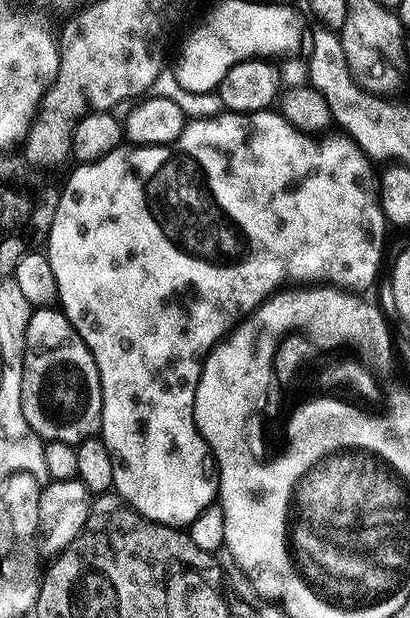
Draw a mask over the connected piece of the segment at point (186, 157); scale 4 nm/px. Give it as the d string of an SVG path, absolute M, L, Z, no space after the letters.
M259 109L257 113L220 111L217 117L200 117L197 121L189 120L185 124L184 130L178 135L178 139L172 142L171 145L129 144L127 147L110 151L110 155L106 155L97 161L77 164L75 166L76 170L69 175L68 182L65 183L64 190L61 191L60 198L56 201L56 210L52 213L52 226L48 229L48 246L46 246L46 252L50 259L50 267L54 270L54 281L58 283L56 295L59 308L66 315L69 323L76 328L78 335L86 343L86 347L90 347L90 351L94 355L94 363L98 363L98 375L102 383L102 423L100 424L99 436L106 443L106 447L112 456L112 466L114 467L112 489L119 493L121 499L130 508L137 509L146 519L157 521L163 525L187 527L192 524L194 519L198 519L198 515L202 515L202 511L206 511L206 507L210 507L217 500L218 470L216 467L216 458L209 451L206 439L198 431L196 420L194 419L194 395L198 391L198 379L202 375L204 358L208 356L208 352L216 346L216 343L223 341L249 313L253 313L262 302L268 300L273 293L277 292L281 287L287 286L289 283L331 283L335 288L345 291L364 291L360 289L368 289L375 283L376 276L380 273L380 260L384 257L384 229L386 230L386 222L384 212L380 206L379 196L373 190L371 193L364 186L370 184L371 181L373 184L374 173L372 177L372 168L374 168L374 165L351 137L347 135L339 136L319 137L311 133L303 133L301 129L295 129L279 111L269 111L268 109Z

